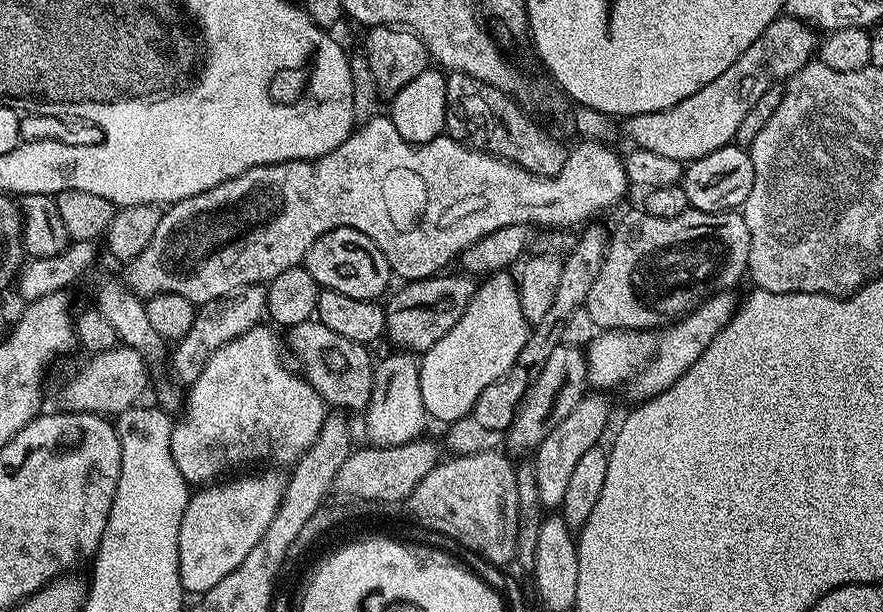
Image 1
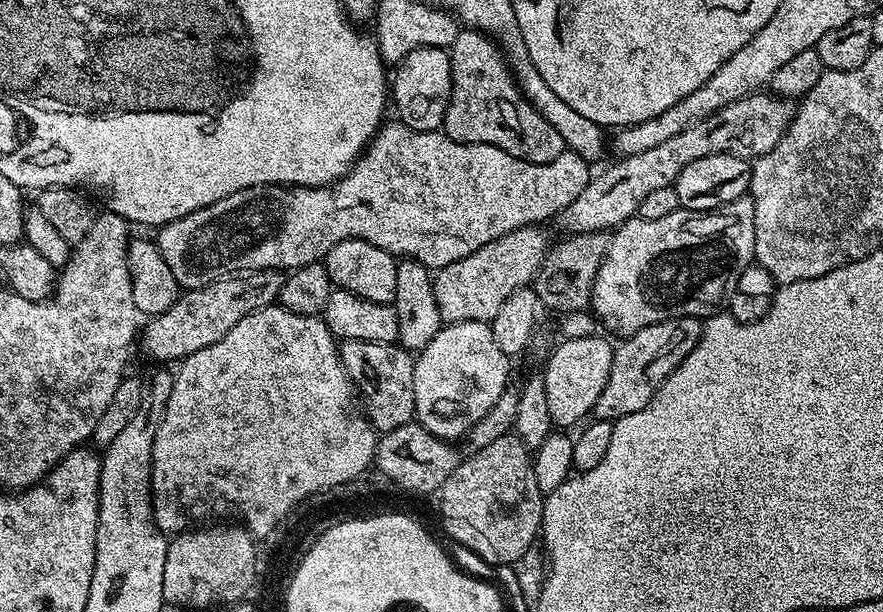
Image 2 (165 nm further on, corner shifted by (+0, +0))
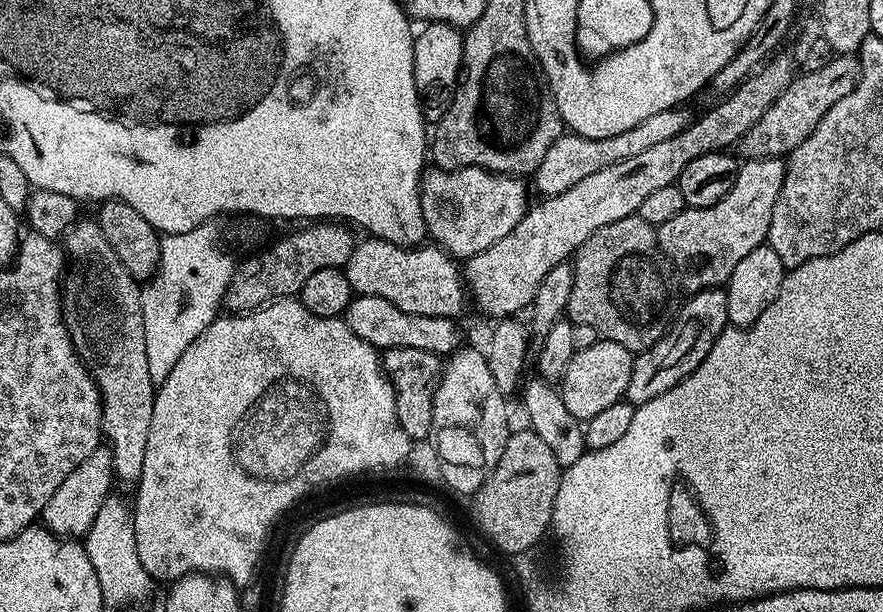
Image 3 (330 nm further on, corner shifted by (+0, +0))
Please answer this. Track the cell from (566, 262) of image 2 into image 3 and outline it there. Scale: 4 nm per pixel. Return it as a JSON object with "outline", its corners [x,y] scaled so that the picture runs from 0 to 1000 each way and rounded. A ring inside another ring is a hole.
{"outline":[[[725,351],[700,356],[700,363],[691,363],[691,369],[673,376],[673,382],[668,382],[668,389],[664,389],[651,412],[647,433],[650,471],[646,474],[641,516],[649,529],[673,533],[680,552],[700,559],[700,565],[709,565],[709,572],[717,578],[741,565],[741,559],[745,559],[760,533],[768,508],[766,477],[761,472],[763,440],[743,394],[743,373]]]}

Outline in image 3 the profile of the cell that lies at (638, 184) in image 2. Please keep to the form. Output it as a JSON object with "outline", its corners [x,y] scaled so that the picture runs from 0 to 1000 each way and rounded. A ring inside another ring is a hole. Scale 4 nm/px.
{"outline":[[[965,88],[943,90],[931,114],[911,118],[903,123],[900,131],[886,147],[883,158],[865,186],[849,206],[849,212],[841,222],[836,237],[836,248],[839,257],[848,261],[862,261],[863,258],[888,258],[894,248],[900,245],[935,193],[935,180],[945,173],[945,167],[958,160],[963,147],[967,147],[969,131],[974,124],[974,101]]]}

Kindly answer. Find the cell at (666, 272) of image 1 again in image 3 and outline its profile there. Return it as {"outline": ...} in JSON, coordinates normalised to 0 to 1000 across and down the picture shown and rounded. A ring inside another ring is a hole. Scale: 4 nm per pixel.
{"outline":[[[883,258],[844,260],[831,291],[831,304],[809,337],[776,337],[768,356],[759,356],[759,363],[743,373],[743,394],[769,456],[770,451],[775,456],[776,479],[823,466],[836,428],[869,394],[872,350],[877,350],[877,330],[881,330],[886,310],[889,273]]]}

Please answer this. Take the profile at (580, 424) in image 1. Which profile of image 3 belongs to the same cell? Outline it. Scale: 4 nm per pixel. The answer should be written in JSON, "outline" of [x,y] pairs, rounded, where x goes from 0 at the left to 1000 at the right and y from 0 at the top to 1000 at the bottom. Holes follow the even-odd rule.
{"outline":[[[819,469],[801,471],[794,477],[785,477],[778,485],[779,492],[773,492],[772,502],[767,508],[760,533],[750,552],[745,552],[745,559],[741,559],[741,565],[736,565],[730,575],[719,577],[716,592],[716,609],[713,611],[713,631],[709,642],[709,652],[712,660],[726,662],[736,657],[741,650],[745,650],[750,644],[754,644],[754,637],[759,637],[763,631],[768,631],[768,624],[772,624],[772,618],[788,603],[795,592],[795,585],[800,585],[800,578],[804,578],[804,572],[809,565],[809,559],[826,534],[823,516],[823,480]]]}

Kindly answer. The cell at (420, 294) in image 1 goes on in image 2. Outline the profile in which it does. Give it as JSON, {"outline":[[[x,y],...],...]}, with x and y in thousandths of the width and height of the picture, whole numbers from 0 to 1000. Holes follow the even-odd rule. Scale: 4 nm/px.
{"outline":[[[599,369],[569,382],[569,389],[550,395],[546,408],[537,408],[537,415],[528,415],[528,422],[519,422],[519,428],[510,428],[510,435],[497,440],[489,466],[503,525],[508,529],[529,523],[557,525],[569,493],[573,493],[582,474],[599,469],[606,459],[607,443],[623,404],[623,391],[616,376],[612,369]]]}

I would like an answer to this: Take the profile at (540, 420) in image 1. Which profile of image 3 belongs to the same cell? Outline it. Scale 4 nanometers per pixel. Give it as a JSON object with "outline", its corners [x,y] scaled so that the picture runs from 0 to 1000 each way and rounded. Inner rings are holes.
{"outline":[[[683,552],[664,570],[652,572],[650,585],[646,585],[646,598],[641,598],[641,611],[632,623],[636,655],[652,686],[660,690],[673,683],[673,676],[686,670],[686,663],[695,663],[695,657],[708,652],[717,587],[717,577],[711,575],[709,565]]]}

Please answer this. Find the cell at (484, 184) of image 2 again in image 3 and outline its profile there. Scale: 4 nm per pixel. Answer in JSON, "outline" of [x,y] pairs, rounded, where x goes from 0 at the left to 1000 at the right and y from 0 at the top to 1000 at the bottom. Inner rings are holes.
{"outline":[[[486,273],[476,291],[476,328],[478,356],[485,371],[485,386],[508,418],[528,428],[537,415],[546,415],[550,402],[559,402],[564,389],[573,389],[587,363],[598,348],[600,325],[595,296],[588,288],[570,288],[566,281],[553,281],[549,275],[515,275],[507,281],[503,275]]]}

